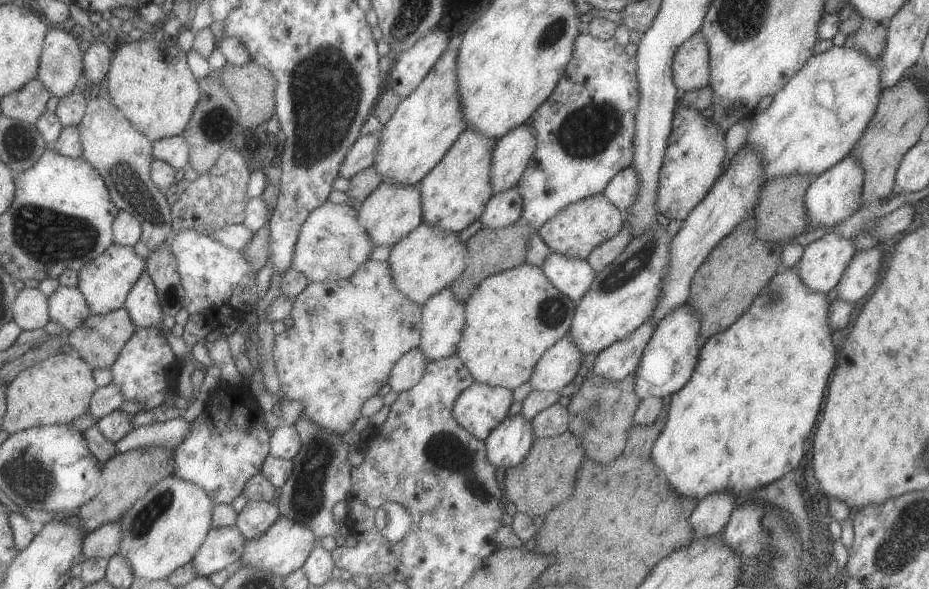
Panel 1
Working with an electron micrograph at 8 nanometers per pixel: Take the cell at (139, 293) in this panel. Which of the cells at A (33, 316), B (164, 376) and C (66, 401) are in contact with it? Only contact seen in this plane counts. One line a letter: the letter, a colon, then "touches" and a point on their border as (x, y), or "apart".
A: apart
B: touches (149, 326)
C: apart

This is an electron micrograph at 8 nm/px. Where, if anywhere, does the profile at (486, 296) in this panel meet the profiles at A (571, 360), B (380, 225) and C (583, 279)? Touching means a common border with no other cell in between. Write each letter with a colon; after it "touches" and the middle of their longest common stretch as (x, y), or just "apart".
A: touches (543, 353)
B: apart
C: touches (555, 288)

